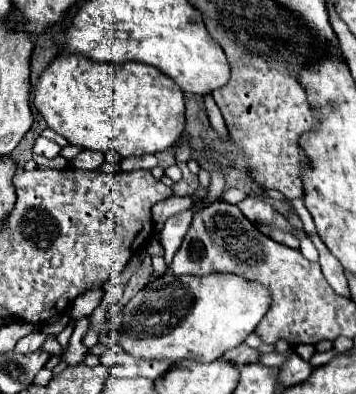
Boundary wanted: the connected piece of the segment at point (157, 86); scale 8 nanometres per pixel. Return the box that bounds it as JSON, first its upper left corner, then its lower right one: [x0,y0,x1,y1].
[32,54,184,158]

